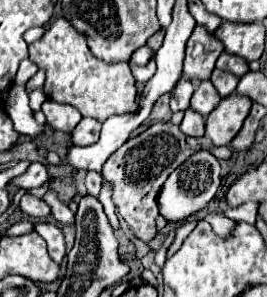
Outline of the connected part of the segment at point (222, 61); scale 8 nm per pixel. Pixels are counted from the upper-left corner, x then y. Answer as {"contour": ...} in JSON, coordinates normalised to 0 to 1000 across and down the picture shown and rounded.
{"contour":[[[835,175],[835,182],[820,189],[820,202],[813,202],[813,229],[850,236],[850,242],[895,256],[895,263],[933,236],[933,222],[925,222],[925,209],[918,209],[910,195],[873,189],[873,182],[850,182],[850,175]]]}

